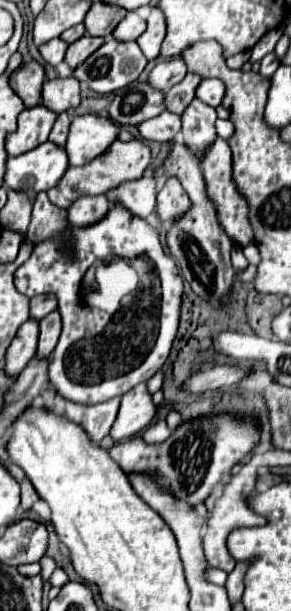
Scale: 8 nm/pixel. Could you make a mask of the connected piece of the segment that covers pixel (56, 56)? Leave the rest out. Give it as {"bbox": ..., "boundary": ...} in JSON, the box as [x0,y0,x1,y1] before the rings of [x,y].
{"bbox":[39,37,69,67],"boundary":[[[57,37],[57,39],[41,45],[41,47],[39,47],[39,53],[41,53],[41,57],[43,57],[47,63],[51,63],[51,65],[55,67],[55,65],[59,65],[59,63],[65,59],[67,47],[69,47],[69,43],[65,43],[61,37]]]}

